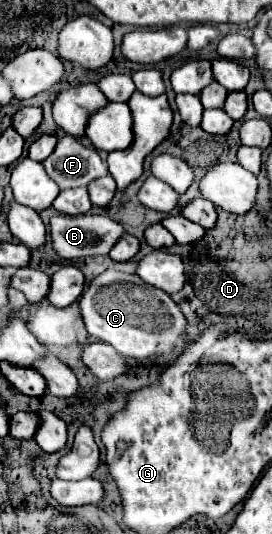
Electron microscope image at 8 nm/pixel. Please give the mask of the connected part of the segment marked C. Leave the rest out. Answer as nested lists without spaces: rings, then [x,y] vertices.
[[[105,270],[103,274],[99,274],[87,284],[79,300],[79,306],[81,306],[87,332],[95,336],[97,340],[111,344],[123,356],[129,356],[135,360],[147,360],[151,356],[169,354],[173,350],[181,350],[187,346],[187,318],[183,316],[181,308],[163,290],[143,284],[143,280],[139,280],[137,274]]]

